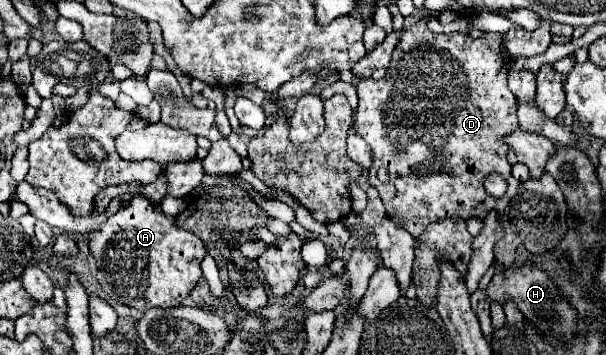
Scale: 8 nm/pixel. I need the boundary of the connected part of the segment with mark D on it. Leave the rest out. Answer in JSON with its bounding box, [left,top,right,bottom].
[354,19,520,239]

